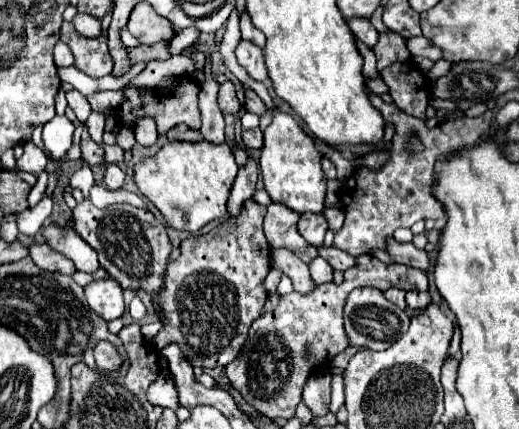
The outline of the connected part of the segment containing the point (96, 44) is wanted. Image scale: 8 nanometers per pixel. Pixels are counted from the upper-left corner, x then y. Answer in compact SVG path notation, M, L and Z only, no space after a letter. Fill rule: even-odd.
M65 22L61 26L61 40L73 50L75 66L83 70L91 78L103 78L111 74L113 60L107 48L107 38L85 38L81 36L73 24Z

